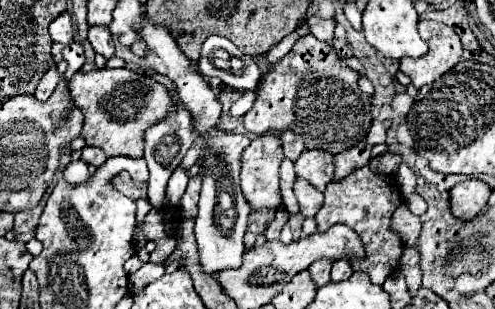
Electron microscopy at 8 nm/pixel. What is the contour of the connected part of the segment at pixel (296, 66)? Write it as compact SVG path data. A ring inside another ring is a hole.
M307 33L295 41L293 49L269 73L267 73L265 57L257 57L257 65L261 67L263 73L263 85L253 107L243 117L243 125L251 135L291 129L293 133L301 135L307 149L323 149L331 155L343 153L365 139L373 121L369 95L361 93L361 89L357 87L357 73L349 69L343 59L337 57L331 43L323 43L315 39L311 33Z

